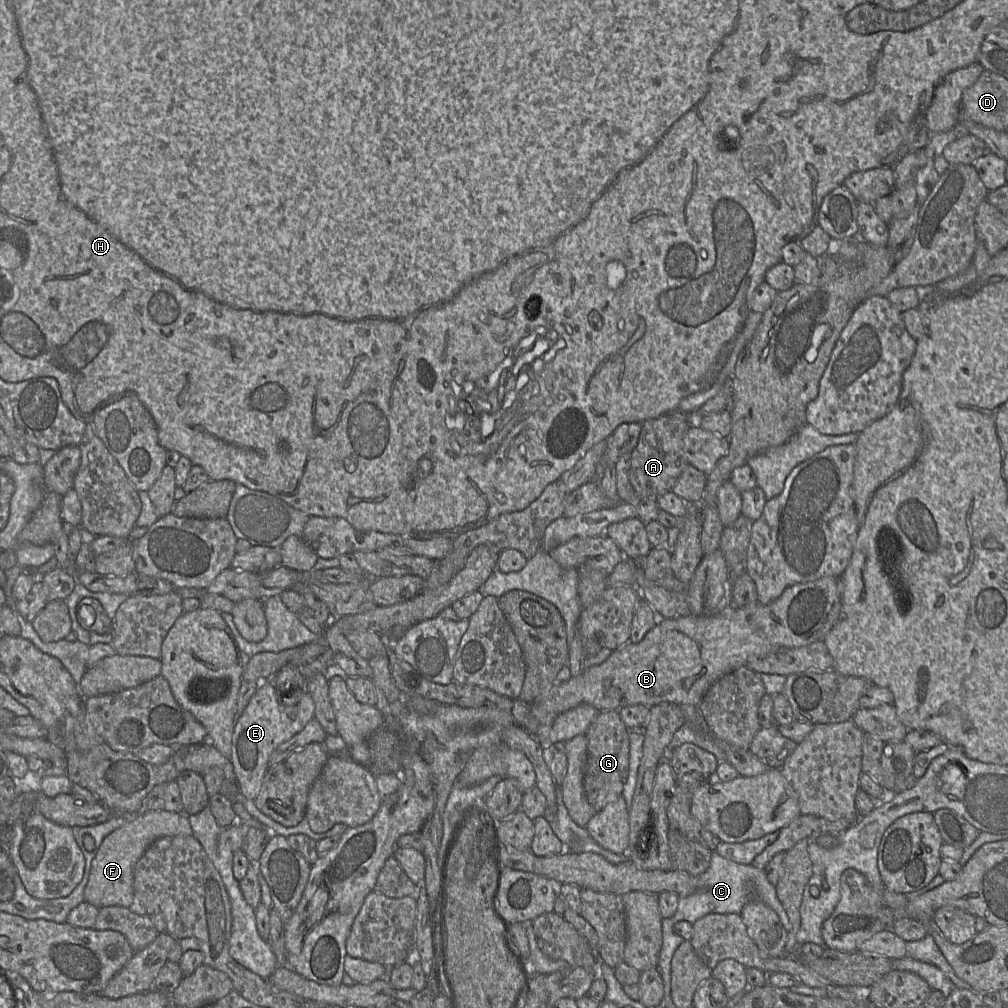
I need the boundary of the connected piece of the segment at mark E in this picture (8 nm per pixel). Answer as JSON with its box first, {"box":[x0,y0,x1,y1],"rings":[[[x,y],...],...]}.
{"box":[231,680,315,800],"rings":[[[271,680],[261,681],[241,716],[236,720],[232,737],[231,762],[240,794],[254,800],[269,768],[273,751],[300,732],[314,718],[315,704],[307,690],[303,690],[296,705],[284,705]]]}

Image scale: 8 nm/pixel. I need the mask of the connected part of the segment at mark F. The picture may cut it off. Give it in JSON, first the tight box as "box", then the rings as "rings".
{"box":[84,810,193,909],"rings":[[[142,810],[133,820],[106,836],[92,861],[90,876],[84,889],[84,901],[99,909],[108,906],[129,908],[134,900],[135,864],[155,840],[164,836],[193,835],[188,817],[184,812]]]}

